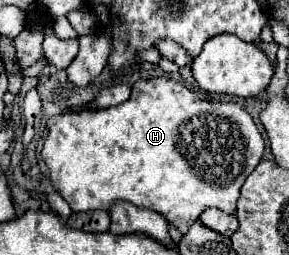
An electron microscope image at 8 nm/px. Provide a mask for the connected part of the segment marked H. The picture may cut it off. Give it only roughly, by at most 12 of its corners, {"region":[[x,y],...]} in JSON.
{"region":[[166,75],[48,119],[74,213],[126,199],[182,235],[264,155],[236,101]]}

